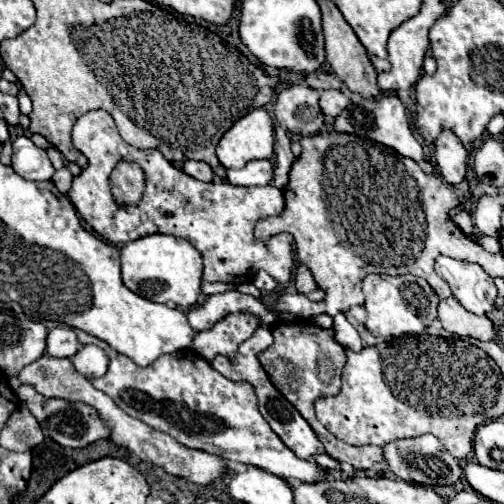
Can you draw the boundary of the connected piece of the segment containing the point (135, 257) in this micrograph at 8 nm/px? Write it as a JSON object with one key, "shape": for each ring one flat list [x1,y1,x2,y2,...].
{"shape":[[148,235,126,243,120,247,122,257,122,281,124,285,156,303,172,303,178,307,194,307,198,303,198,295,202,293,202,255,200,251,188,243,186,239,176,239,172,235]]}

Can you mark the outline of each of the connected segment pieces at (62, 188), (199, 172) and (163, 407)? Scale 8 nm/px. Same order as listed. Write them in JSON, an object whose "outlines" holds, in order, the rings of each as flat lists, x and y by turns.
{"outlines":[[[62,167,62,169,58,169,56,173,54,173,54,185,58,187,58,191,60,193,68,193,68,189,70,189,70,181,72,179,72,173,66,169,66,167]],[[184,161,184,173,188,173,188,175,192,175,194,179,200,179,200,181,212,181,214,179,214,171,212,171,212,167,208,165,208,163,204,163,204,161]],[[114,349,108,357,108,373,92,379,90,383,104,391,122,411,172,435,178,443,234,463,256,465,294,483,316,483,328,477,328,469,314,461,300,459,282,443,258,411,256,395,248,385,226,379,206,359,198,357,198,353,186,351,160,355,148,367,136,365,132,359]]]}

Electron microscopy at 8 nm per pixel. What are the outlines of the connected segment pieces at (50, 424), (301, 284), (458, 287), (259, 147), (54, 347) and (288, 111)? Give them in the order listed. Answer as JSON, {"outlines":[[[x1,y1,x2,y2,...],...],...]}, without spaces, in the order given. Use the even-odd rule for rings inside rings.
{"outlines":[[[22,385,18,391,18,401,22,407,28,407,30,413,36,417,36,421,40,423,44,435,52,437,56,443,60,443,62,447,72,447,72,449,80,449,86,447,98,439,108,437,108,429,104,427,104,423,100,421,98,413,80,401,66,401,60,397,44,397,42,393,38,393,34,387,30,385]],[[298,265,298,269,296,269,296,289,298,289,298,293,310,293,316,287,318,285,316,285,310,269,306,265]],[[440,255,436,259,436,273,448,281,454,297,470,313,486,315,494,309,498,295,494,279,478,263]],[[260,107,232,125,216,147,216,155,226,169,244,167,252,159,268,159,274,155,274,119]],[[56,327,48,331,48,341,46,341,46,351,50,357,74,357,78,351,80,343,72,327]],[[304,83,290,85,280,91,274,117,288,131,298,135,316,135,324,127,324,113,318,105,320,93]]]}

